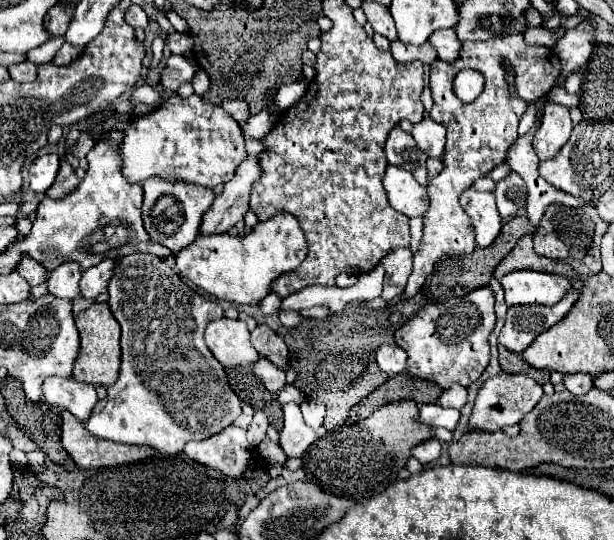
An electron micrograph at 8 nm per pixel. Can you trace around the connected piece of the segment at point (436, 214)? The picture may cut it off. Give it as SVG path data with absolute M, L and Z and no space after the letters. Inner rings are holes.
M515 34L499 40L467 41L459 50L459 60L455 62L435 60L431 64L429 88L433 92L433 108L429 116L431 120L447 128L447 144L443 154L443 172L435 180L431 180L427 188L431 202L429 202L429 210L423 216L423 224L425 224L423 240L419 252L413 258L413 272L409 276L405 292L401 294L401 300L409 300L421 290L425 278L433 272L433 266L443 256L449 254L467 256L475 250L471 220L467 220L467 214L459 206L459 194L467 190L479 176L485 176L491 168L495 168L505 160L507 150L517 140L517 124L527 104L543 98L551 90L555 76L559 76L559 70L561 70L559 56L551 48L527 44L523 34ZM503 60L507 60L515 70L517 98L509 98L507 94ZM465 68L479 70L485 76L483 92L479 94L477 100L469 104L461 102L453 92L453 80Z

